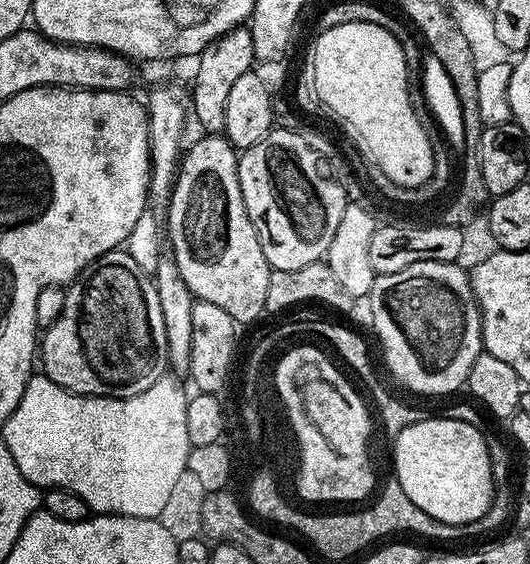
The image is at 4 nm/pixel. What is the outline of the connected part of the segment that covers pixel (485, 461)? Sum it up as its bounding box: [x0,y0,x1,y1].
[394,415,494,525]

